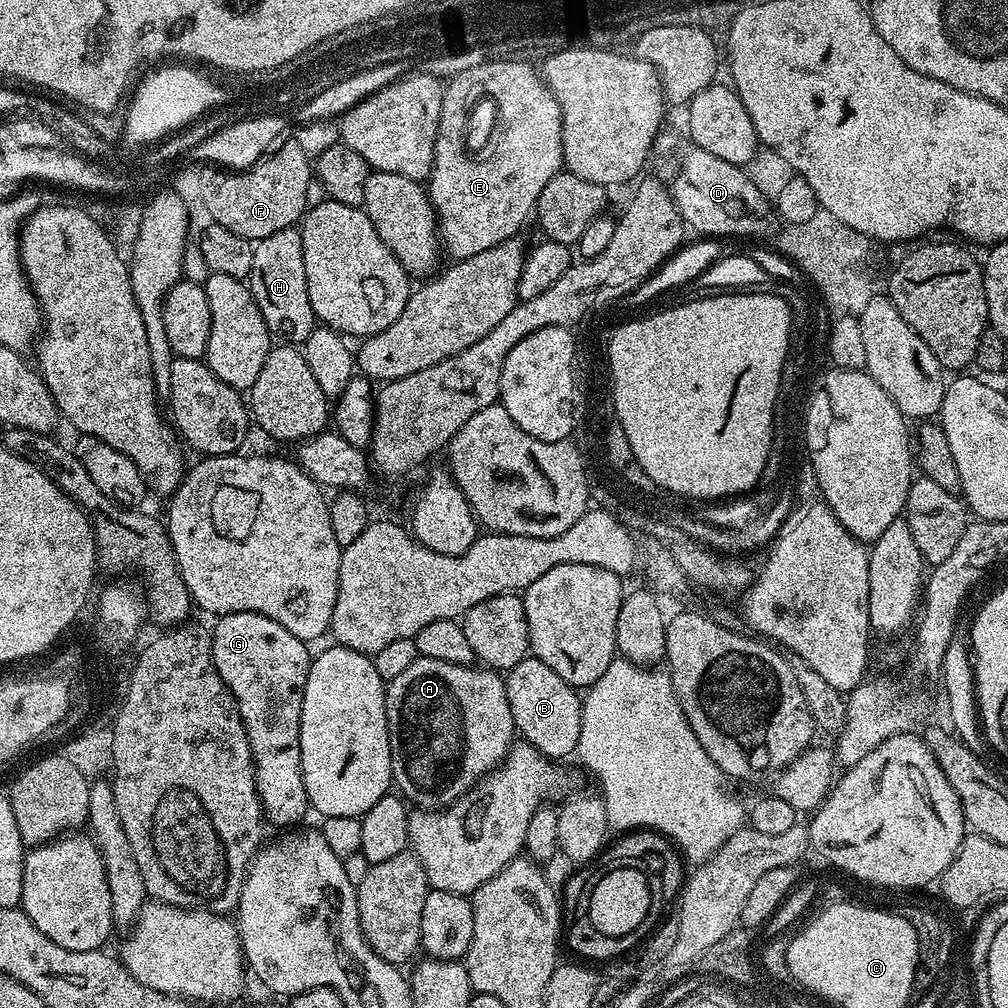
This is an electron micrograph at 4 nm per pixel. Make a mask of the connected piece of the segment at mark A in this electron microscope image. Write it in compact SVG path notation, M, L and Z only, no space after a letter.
M420 656L414 666L387 681L384 697L392 779L395 787L401 788L403 799L420 810L443 810L468 795L479 780L508 757L518 736L514 714L510 714L510 702L506 698L504 676L487 666L438 662L438 658Z

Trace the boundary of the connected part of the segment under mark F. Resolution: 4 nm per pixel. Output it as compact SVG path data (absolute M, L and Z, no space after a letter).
M288 138L288 141L282 144L251 168L225 170L220 166L201 167L202 199L210 210L213 224L226 226L226 230L234 230L234 234L242 234L242 238L255 242L262 238L270 238L270 234L278 234L278 230L286 230L301 223L308 208L306 186L310 186L314 178L314 164L308 152L302 150L302 146L298 146L296 139Z

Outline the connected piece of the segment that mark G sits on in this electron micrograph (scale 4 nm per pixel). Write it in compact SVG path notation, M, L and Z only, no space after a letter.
M232 612L215 621L216 629L211 629L214 666L234 694L242 722L248 731L248 741L252 747L252 760L256 764L256 789L260 804L264 808L267 823L296 826L307 812L310 812L306 786L302 778L302 758L300 757L300 719L302 718L302 694L308 677L310 663L309 645L294 638L286 626L278 626L270 618L253 612Z

